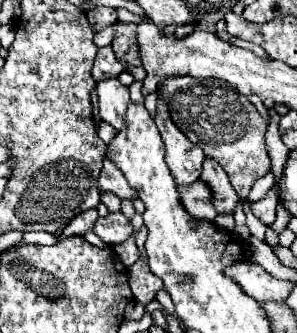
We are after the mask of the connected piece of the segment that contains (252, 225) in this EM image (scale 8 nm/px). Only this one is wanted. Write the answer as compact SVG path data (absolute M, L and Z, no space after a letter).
M244 204L244 213L246 215L246 223L250 230L251 235L255 236L260 240L264 240L268 226L264 225L260 221L260 219L253 215L249 204Z

